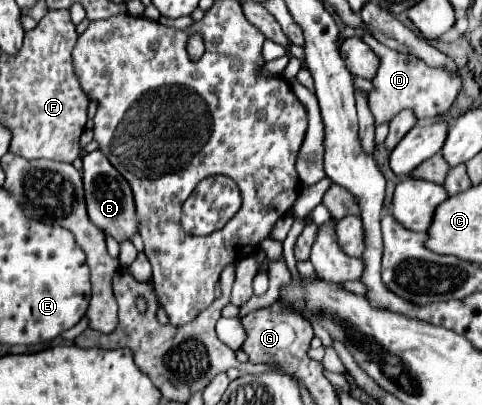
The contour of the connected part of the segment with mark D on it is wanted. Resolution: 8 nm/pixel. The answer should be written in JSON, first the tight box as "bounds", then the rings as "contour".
{"bounds":[363,34,461,126],"contour":[[[363,34],[363,36],[367,36],[367,44],[371,46],[371,50],[379,58],[377,76],[371,80],[373,90],[367,94],[367,102],[369,102],[369,108],[373,112],[375,126],[391,122],[405,108],[413,110],[417,120],[423,120],[423,118],[437,118],[453,106],[455,98],[461,92],[459,70],[451,72],[443,66],[439,66],[439,68],[427,66],[423,60],[419,60],[411,54],[403,54],[403,52],[397,52],[397,50],[391,50],[391,48],[383,46],[371,34]]]}

